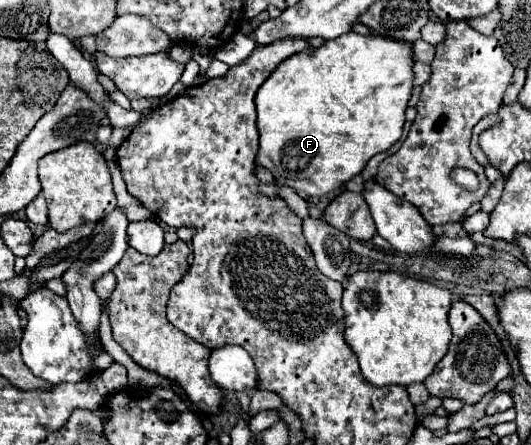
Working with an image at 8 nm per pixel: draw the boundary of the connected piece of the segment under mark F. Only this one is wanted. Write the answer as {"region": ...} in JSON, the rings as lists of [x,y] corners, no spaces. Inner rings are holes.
{"region":[[[353,31],[341,35],[333,41],[325,41],[319,49],[307,49],[303,53],[297,53],[297,55],[285,59],[269,75],[269,79],[259,87],[257,97],[255,97],[257,127],[259,127],[259,153],[255,157],[255,163],[269,169],[273,173],[273,177],[277,177],[281,183],[293,187],[303,197],[319,197],[319,195],[327,195],[327,193],[339,189],[351,177],[359,175],[373,155],[389,151],[389,147],[401,139],[401,131],[403,131],[403,123],[405,123],[405,109],[407,109],[407,103],[409,103],[411,91],[413,91],[413,65],[415,65],[413,45],[409,45],[405,41],[379,37],[379,35],[359,35]]]}

